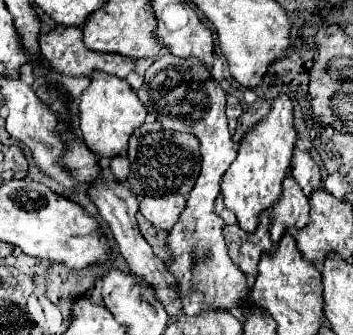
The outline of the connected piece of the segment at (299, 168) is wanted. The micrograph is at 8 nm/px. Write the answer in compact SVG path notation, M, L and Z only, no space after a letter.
M297 149L295 157L293 157L293 177L305 197L311 197L311 193L321 189L321 185L323 185L317 163L313 163L311 155L303 153L301 149Z

